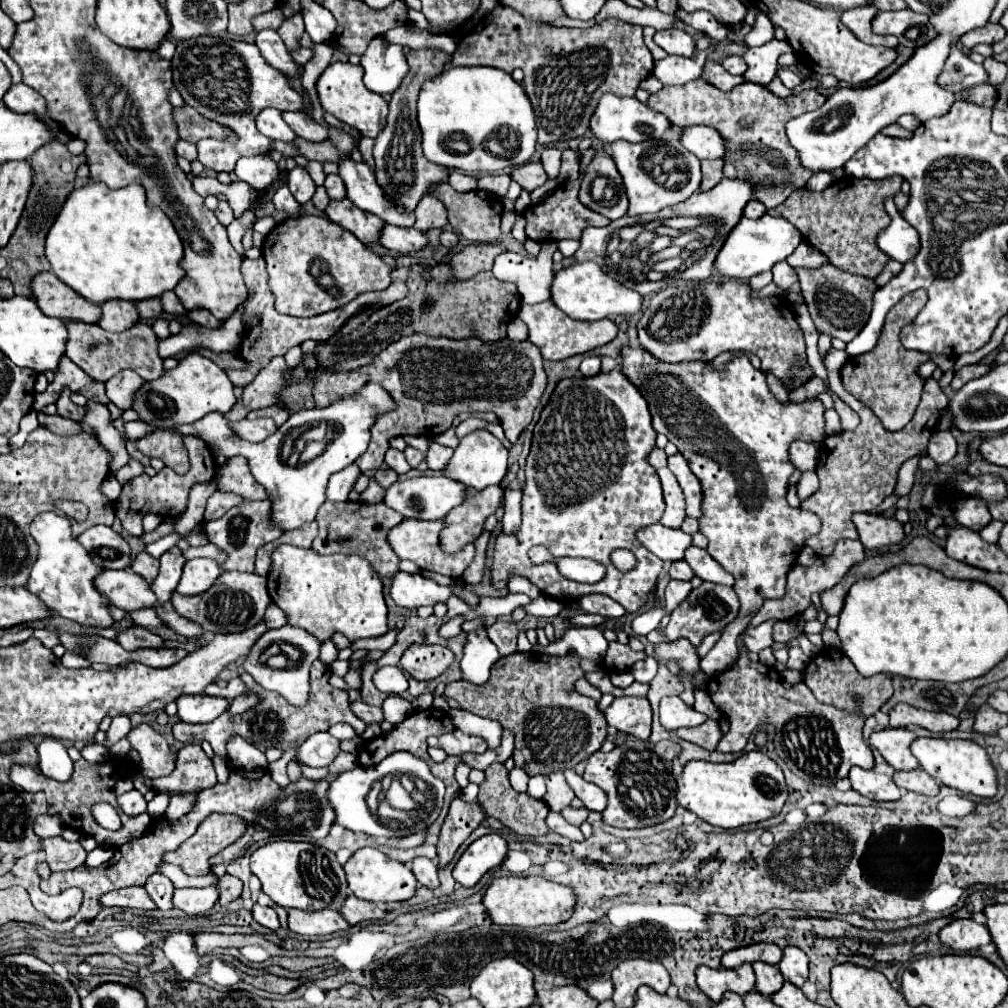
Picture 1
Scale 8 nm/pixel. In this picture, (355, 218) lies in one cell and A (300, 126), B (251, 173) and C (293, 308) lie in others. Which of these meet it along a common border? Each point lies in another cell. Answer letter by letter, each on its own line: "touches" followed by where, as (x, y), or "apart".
A: apart
B: apart
C: touches (347, 230)

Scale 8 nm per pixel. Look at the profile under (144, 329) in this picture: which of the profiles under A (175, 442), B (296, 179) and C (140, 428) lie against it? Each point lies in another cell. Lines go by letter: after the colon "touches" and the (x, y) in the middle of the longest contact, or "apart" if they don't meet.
A: apart
B: apart
C: apart

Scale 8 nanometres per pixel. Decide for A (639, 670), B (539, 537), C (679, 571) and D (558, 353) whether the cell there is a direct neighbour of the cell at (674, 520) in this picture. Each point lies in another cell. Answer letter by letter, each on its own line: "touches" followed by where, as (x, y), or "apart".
A: apart
B: touches (662, 494)
C: apart
D: apart

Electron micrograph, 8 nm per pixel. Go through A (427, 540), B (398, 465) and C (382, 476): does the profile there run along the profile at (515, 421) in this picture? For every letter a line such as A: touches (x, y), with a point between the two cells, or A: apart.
A: apart
B: touches (384, 456)
C: touches (377, 469)

